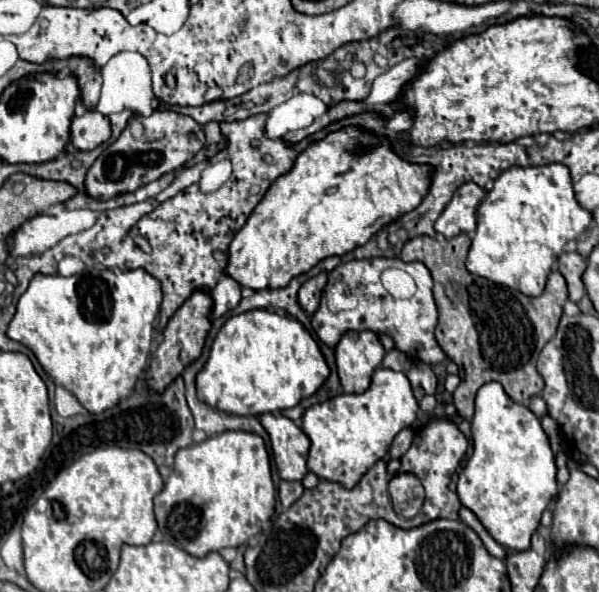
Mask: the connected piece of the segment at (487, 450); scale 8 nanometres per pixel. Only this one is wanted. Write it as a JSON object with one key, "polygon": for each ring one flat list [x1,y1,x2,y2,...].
{"polygon":[[485,383,475,397,475,415,471,421,473,435,473,453,459,475,457,495,463,507,471,509,481,525,489,531,489,535,501,543,509,551,525,551,531,547,533,531,537,531,541,523,541,515,545,507,557,495,557,463,549,445,547,433,541,429,537,415,507,397,501,383]]}

